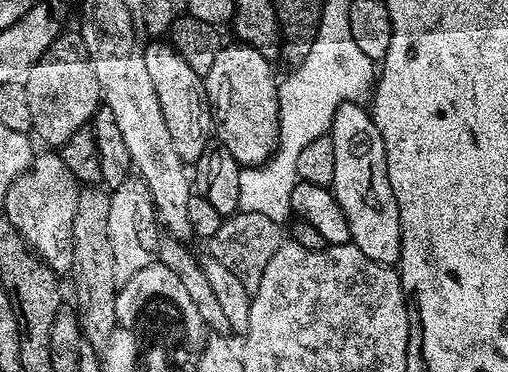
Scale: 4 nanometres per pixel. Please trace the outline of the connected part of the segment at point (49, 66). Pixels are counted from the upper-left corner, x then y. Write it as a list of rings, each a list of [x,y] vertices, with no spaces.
[[[76,30],[58,34],[23,82],[27,101],[31,104],[32,134],[38,135],[49,149],[61,148],[77,130],[90,126],[103,103],[95,65],[91,65],[87,45],[83,45],[83,37]]]

